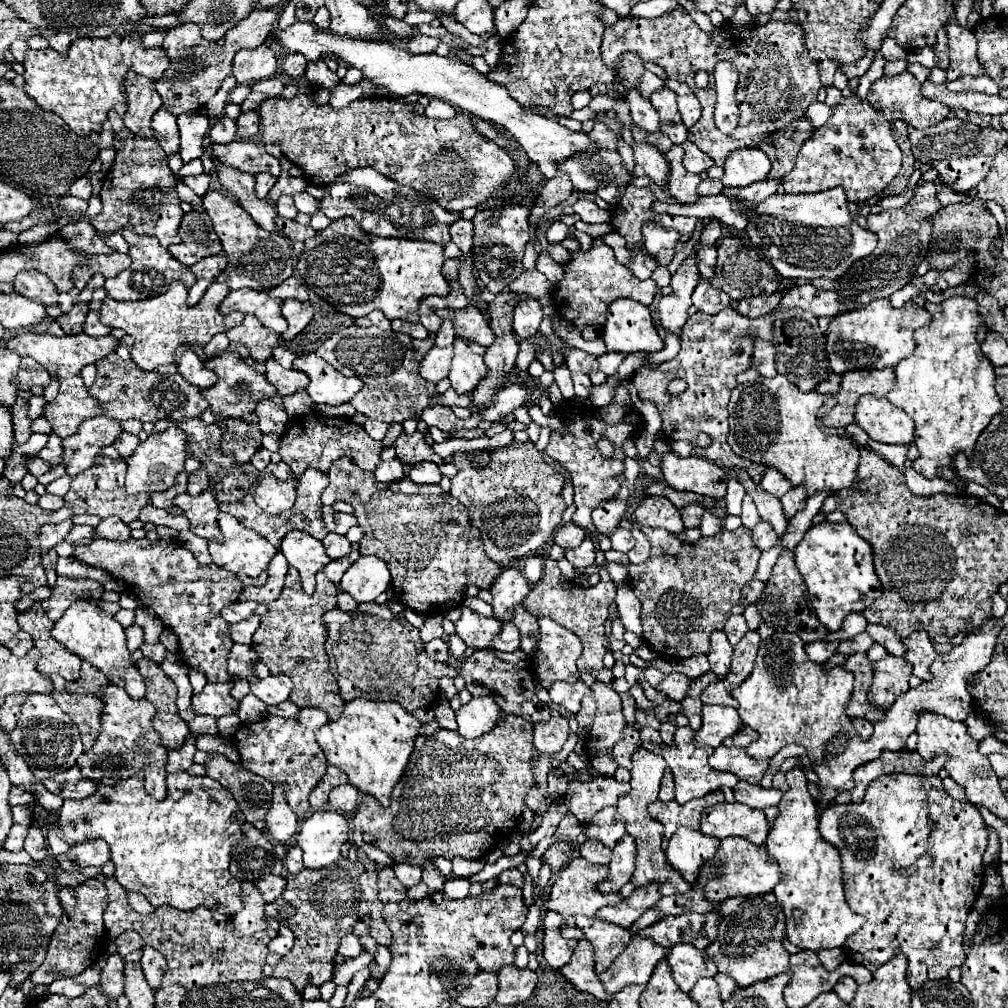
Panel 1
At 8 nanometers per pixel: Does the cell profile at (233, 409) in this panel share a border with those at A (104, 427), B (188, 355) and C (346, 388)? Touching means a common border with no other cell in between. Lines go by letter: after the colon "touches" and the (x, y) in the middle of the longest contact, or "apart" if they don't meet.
A: apart
B: touches (214, 373)
C: apart

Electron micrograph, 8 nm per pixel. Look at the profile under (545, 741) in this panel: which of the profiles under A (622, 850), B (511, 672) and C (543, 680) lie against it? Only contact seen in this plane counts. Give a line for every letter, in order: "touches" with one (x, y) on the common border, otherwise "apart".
A: apart
B: touches (542, 721)
C: apart

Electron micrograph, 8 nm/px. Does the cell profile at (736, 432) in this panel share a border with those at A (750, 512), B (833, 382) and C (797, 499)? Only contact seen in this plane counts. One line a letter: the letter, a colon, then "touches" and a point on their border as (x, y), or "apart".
A: apart
B: touches (820, 393)
C: touches (804, 487)

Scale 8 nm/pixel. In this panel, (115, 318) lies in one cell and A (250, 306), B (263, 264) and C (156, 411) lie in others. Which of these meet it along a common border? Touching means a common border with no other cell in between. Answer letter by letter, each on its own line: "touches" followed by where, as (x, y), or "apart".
A: touches (231, 311)
B: touches (224, 283)
C: touches (132, 359)

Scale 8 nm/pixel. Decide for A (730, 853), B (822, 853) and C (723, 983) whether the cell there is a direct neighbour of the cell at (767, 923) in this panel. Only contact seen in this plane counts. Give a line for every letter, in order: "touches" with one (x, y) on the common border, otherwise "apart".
A: touches (744, 896)
B: touches (781, 910)
C: touches (730, 977)

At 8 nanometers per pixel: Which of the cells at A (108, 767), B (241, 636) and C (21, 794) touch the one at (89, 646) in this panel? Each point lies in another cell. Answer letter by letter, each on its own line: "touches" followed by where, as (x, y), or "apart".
A: touches (126, 691)
B: apart
C: apart

